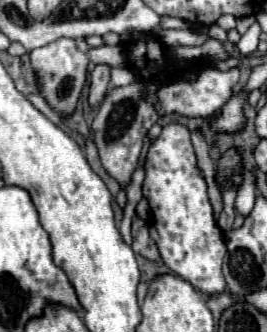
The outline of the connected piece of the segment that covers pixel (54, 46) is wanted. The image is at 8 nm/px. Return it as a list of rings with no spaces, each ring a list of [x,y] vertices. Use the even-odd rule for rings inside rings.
[[[57,39],[55,43],[49,43],[41,49],[35,49],[29,53],[31,57],[31,67],[33,73],[37,77],[37,87],[39,87],[39,95],[45,99],[45,103],[59,113],[61,117],[69,117],[73,115],[77,101],[81,97],[85,79],[87,79],[87,63],[89,57],[85,53],[81,53],[75,45],[75,39]]]

